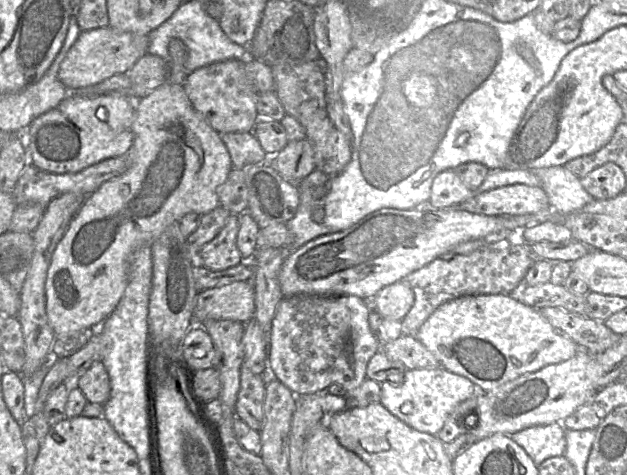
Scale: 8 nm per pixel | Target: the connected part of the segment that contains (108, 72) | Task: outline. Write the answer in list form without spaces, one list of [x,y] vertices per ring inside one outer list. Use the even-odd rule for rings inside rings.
[[[110,26],[81,31],[60,64],[59,80],[70,90],[98,84],[114,75],[127,73],[148,53],[149,36],[122,32]]]

